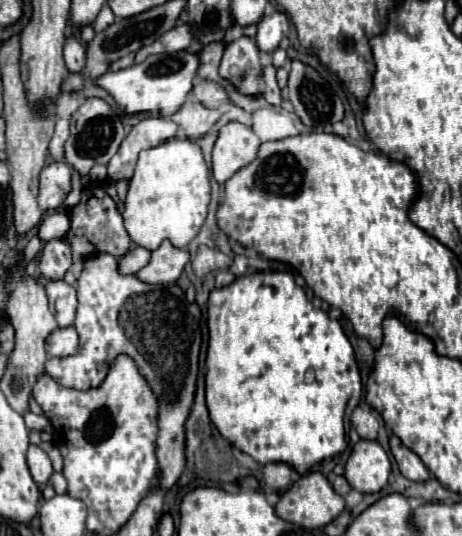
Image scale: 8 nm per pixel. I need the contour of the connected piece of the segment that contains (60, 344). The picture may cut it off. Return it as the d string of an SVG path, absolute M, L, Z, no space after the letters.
M72 326L68 328L58 328L50 338L46 340L46 352L56 358L72 356L78 352L78 334Z

